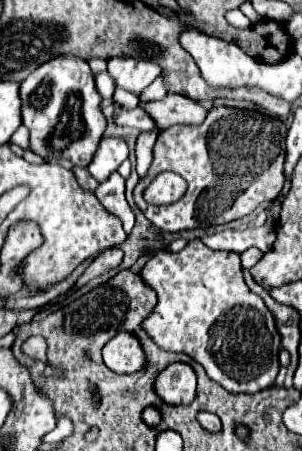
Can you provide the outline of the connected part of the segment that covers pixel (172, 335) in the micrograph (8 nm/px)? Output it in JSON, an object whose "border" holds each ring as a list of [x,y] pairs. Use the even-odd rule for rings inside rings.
{"border":[[[191,240],[181,252],[157,252],[145,264],[141,276],[157,292],[157,304],[143,320],[143,330],[157,346],[169,352],[189,354],[205,368],[213,382],[221,384],[231,394],[253,394],[275,384],[279,374],[281,334],[263,298],[253,294],[245,284],[239,254],[217,252],[207,248],[201,240]]]}

